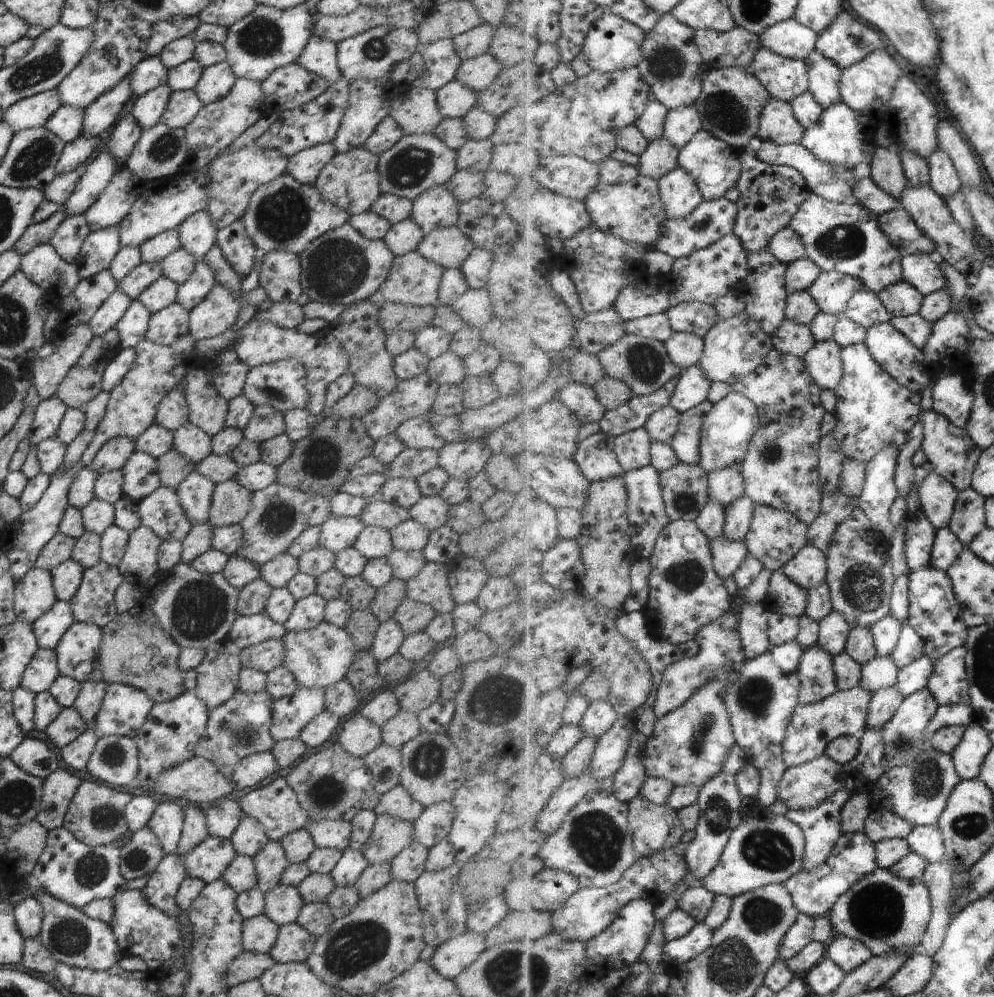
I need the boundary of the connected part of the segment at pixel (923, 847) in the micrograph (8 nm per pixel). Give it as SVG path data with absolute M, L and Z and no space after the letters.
M918 825L908 842L914 851L928 858L928 862L942 862L947 857L947 843L938 825Z

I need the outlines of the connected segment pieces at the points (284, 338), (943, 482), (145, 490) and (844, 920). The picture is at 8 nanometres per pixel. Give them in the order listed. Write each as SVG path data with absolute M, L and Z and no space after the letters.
M252 319L239 330L240 338L236 340L233 351L237 357L247 364L250 368L254 368L280 360L288 360L288 358L296 358L304 364L308 382L308 411L312 414L320 416L324 413L324 396L329 384L332 384L339 376L349 372L348 354L344 350L344 346L327 331L323 334L307 335L298 332L296 329L284 329L266 322L266 320Z
M932 471L921 484L920 498L924 512L939 529L951 526L960 493L948 478Z
M134 451L121 471L122 492L134 501L144 500L162 485L157 459L144 452Z
M878 867L853 886L831 910L837 934L864 942L875 955L914 954L928 934L933 919L932 893L922 878L907 879L891 869Z

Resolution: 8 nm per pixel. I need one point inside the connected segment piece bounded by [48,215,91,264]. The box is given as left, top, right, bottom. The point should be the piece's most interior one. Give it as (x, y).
(67, 240)

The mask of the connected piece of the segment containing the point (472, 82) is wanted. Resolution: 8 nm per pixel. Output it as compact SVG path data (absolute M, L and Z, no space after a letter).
M488 52L476 58L463 60L458 66L455 79L474 90L476 94L480 94L492 86L502 69L502 64Z

